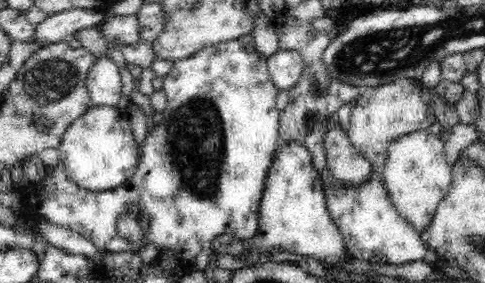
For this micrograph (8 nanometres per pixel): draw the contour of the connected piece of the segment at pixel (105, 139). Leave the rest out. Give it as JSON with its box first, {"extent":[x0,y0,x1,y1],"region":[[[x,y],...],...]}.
{"extent":[57,105,139,192],"region":[[[107,105],[92,106],[84,115],[75,119],[64,132],[62,141],[57,147],[60,153],[60,161],[66,166],[70,179],[83,190],[91,192],[108,191],[116,189],[136,171],[139,163],[139,148],[136,139],[133,138],[133,130],[129,122],[128,110],[120,110],[118,106]]]}

